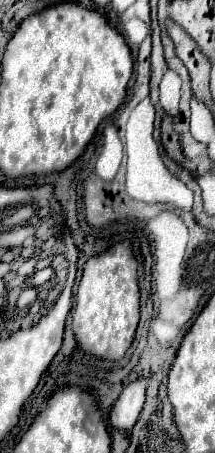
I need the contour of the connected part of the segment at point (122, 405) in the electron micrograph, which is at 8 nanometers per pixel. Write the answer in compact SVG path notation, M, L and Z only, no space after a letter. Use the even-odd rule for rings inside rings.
M139 379L123 389L123 393L119 395L117 403L109 413L109 423L113 429L123 433L129 433L133 429L145 403L145 387L145 379Z

